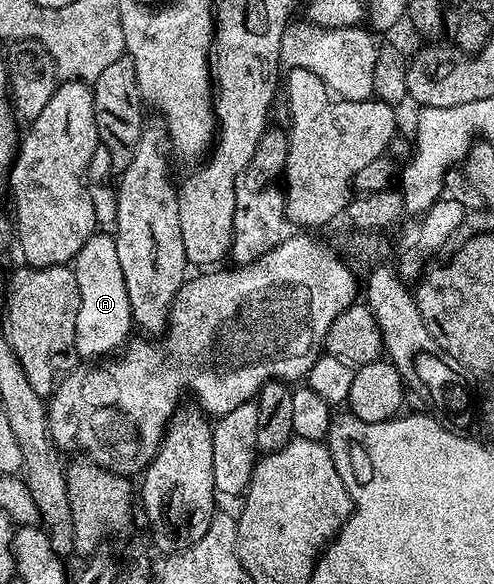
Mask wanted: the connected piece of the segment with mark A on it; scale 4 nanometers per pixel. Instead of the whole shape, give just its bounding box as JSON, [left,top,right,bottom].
[72,231,132,359]

